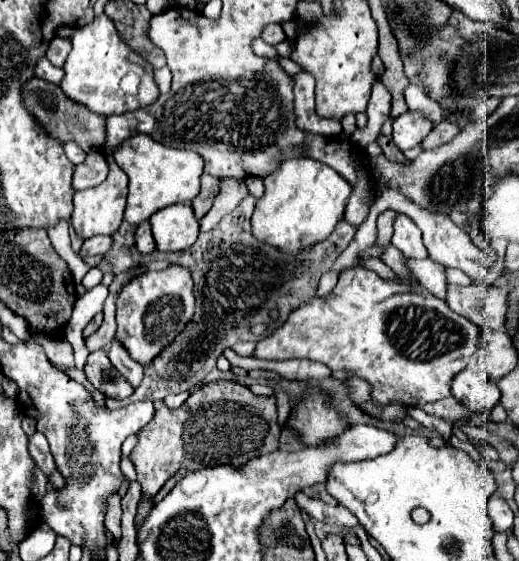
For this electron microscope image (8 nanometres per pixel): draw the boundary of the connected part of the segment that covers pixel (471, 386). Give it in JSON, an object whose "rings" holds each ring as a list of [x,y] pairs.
{"rings":[[[462,370],[452,380],[452,396],[472,412],[488,412],[498,404],[500,390],[488,376]]]}

